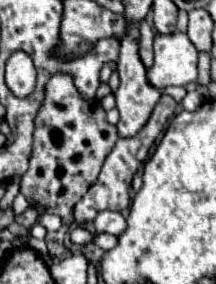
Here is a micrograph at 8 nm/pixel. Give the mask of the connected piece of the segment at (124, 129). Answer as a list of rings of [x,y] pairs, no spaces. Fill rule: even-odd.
[[[131,26],[131,32],[121,38],[121,56],[117,60],[117,70],[119,70],[119,76],[121,76],[121,86],[115,92],[117,110],[121,114],[119,124],[117,124],[119,138],[131,138],[131,136],[135,136],[145,126],[145,122],[149,120],[149,116],[153,112],[153,106],[161,98],[161,92],[157,88],[153,88],[151,84],[147,84],[145,66],[141,64],[139,54],[137,54],[137,36],[139,36],[137,26]]]

